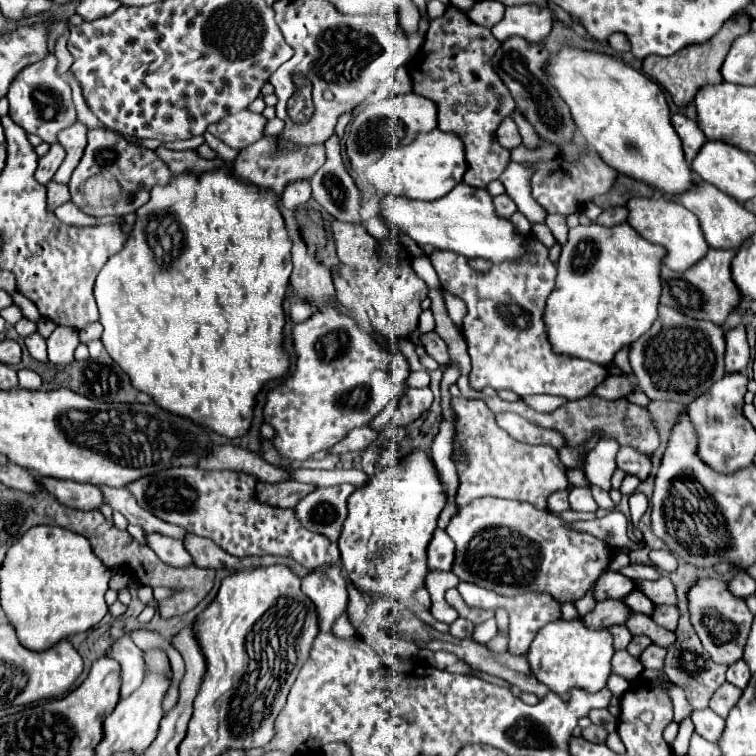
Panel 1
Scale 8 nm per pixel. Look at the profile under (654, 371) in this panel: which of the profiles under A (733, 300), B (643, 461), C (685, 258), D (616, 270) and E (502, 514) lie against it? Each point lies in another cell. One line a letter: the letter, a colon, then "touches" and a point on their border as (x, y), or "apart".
A: touches (688, 315)
B: apart
C: apart
D: touches (649, 328)
E: apart

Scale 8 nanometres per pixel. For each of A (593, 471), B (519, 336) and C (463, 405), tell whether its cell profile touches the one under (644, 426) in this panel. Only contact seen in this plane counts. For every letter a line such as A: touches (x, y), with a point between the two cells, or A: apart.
A: touches (614, 438)
B: touches (471, 386)
C: touches (478, 399)

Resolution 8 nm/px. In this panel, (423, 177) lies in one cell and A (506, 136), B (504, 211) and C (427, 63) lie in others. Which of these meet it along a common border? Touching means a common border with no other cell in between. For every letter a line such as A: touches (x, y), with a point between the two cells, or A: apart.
A: apart
B: apart
C: touches (463, 145)

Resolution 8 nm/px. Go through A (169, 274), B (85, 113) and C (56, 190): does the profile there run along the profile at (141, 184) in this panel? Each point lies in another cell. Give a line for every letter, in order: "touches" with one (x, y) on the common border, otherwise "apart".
A: touches (151, 190)
B: touches (96, 127)
C: touches (69, 191)

